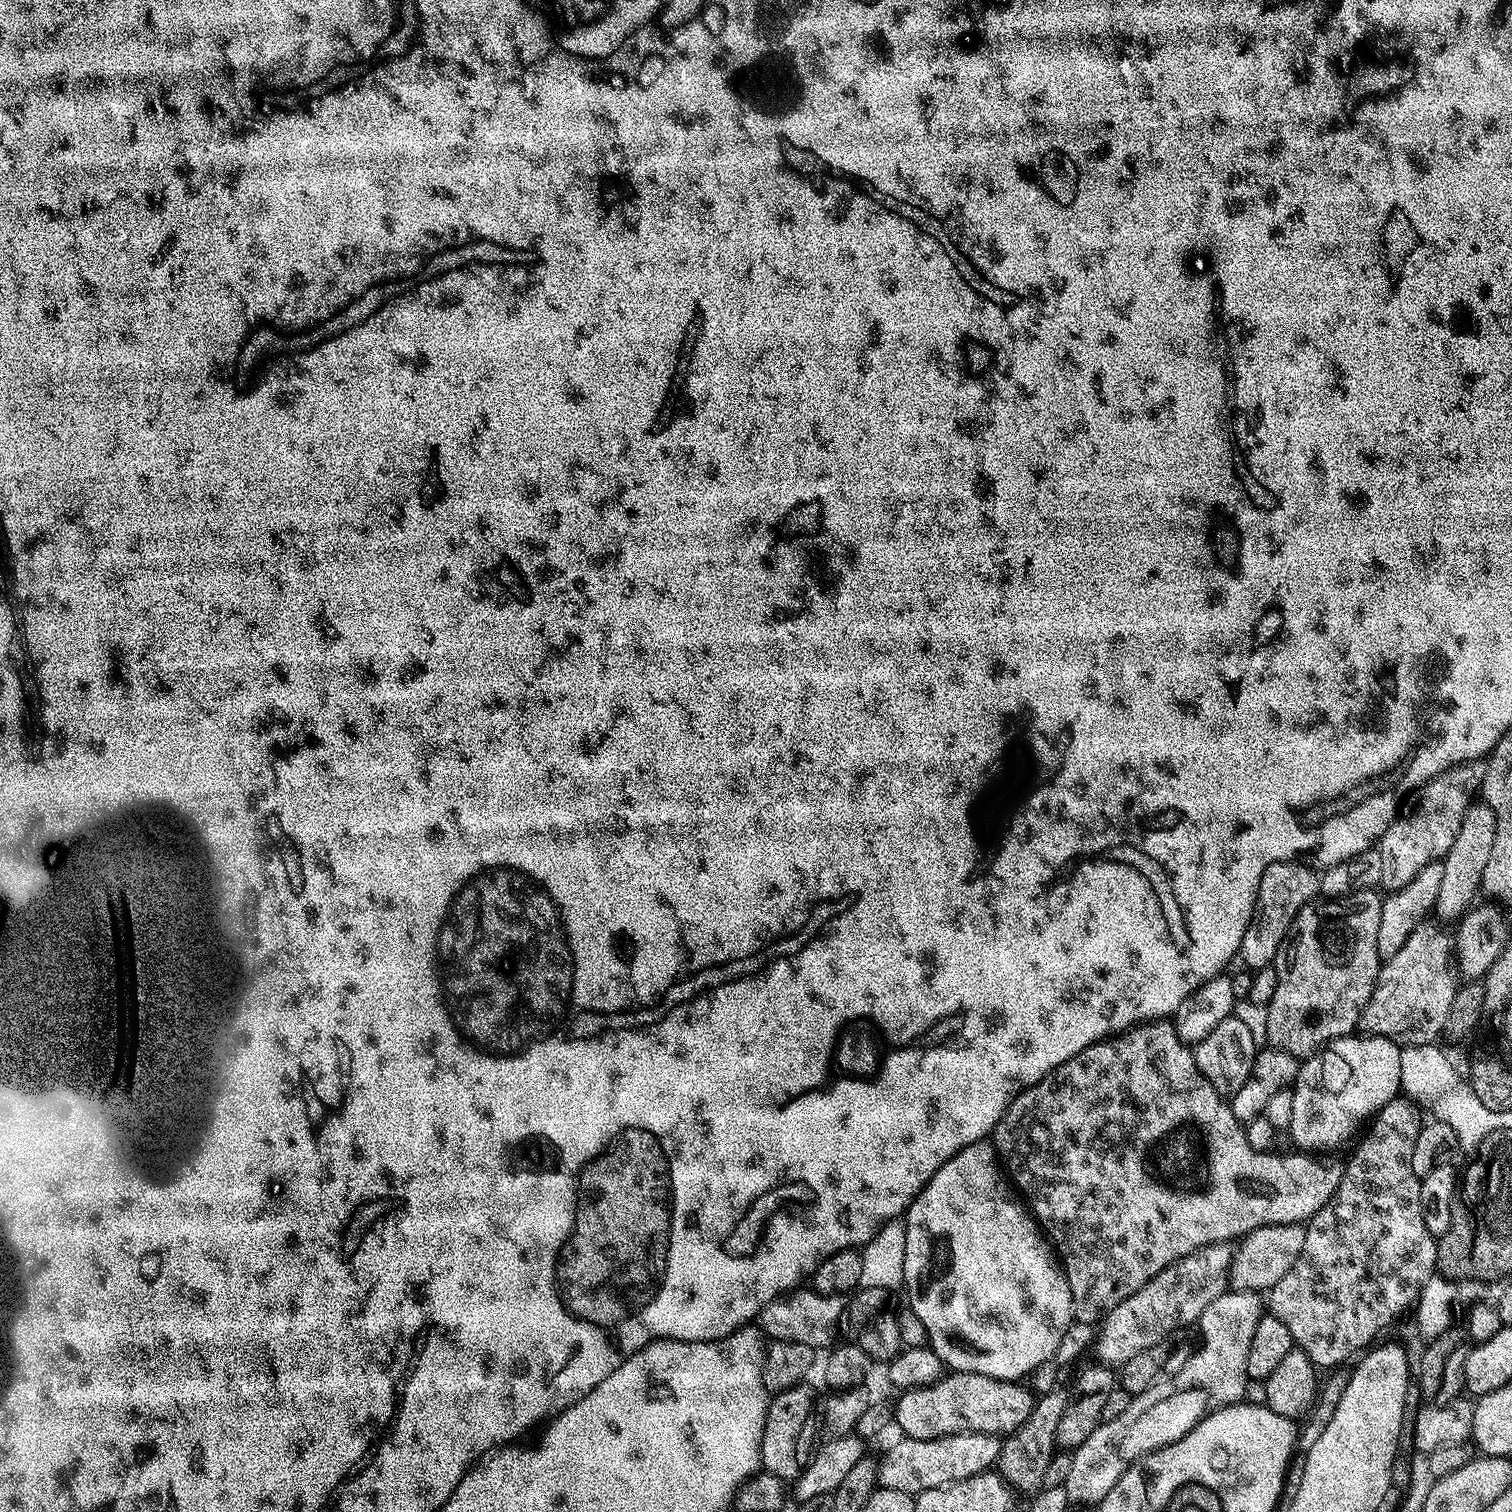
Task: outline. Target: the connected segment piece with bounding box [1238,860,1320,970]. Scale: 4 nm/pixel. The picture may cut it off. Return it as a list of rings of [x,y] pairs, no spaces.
[[[1283,860],[1266,866],[1262,878],[1258,882],[1256,906],[1252,909],[1252,921],[1248,924],[1246,934],[1242,934],[1242,942],[1238,953],[1239,963],[1244,963],[1248,970],[1269,967],[1275,961],[1280,943],[1286,938],[1298,910],[1302,906],[1313,903],[1320,891],[1320,877],[1315,867],[1307,868],[1296,860]]]

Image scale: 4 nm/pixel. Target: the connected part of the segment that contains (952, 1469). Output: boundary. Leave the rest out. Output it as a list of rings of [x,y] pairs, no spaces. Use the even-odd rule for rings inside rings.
[[[963,1432],[933,1440],[900,1438],[884,1458],[882,1456],[879,1459],[879,1487],[902,1490],[915,1498],[919,1492],[944,1488],[947,1484],[974,1478],[980,1472],[989,1471],[999,1461],[1001,1443],[1000,1436],[981,1432]]]

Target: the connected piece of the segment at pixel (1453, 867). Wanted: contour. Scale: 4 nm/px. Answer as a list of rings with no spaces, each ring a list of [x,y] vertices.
[[[1483,802],[1469,804],[1462,814],[1462,826],[1458,826],[1454,846],[1450,846],[1442,861],[1442,887],[1438,889],[1435,915],[1456,920],[1477,903],[1476,892],[1481,891],[1482,874],[1486,870],[1486,862],[1490,862],[1490,850],[1494,850],[1495,833],[1494,810]]]

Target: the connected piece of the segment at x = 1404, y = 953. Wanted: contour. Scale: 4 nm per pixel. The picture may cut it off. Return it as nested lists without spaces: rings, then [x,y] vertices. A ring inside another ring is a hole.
[[[1422,922],[1406,938],[1406,943],[1402,945],[1402,950],[1394,954],[1394,958],[1383,961],[1380,965],[1380,973],[1374,986],[1374,994],[1370,994],[1370,1002],[1360,1015],[1359,1027],[1365,1033],[1374,1036],[1384,1036],[1388,1040],[1397,1042],[1403,1041],[1403,1036],[1412,1036],[1410,1043],[1414,1046],[1423,1044],[1435,1044],[1441,1038],[1442,1033],[1448,1027],[1450,1018],[1450,1006],[1454,1006],[1454,994],[1458,987],[1458,963],[1454,951],[1454,936],[1444,928],[1439,928],[1436,924]]]

